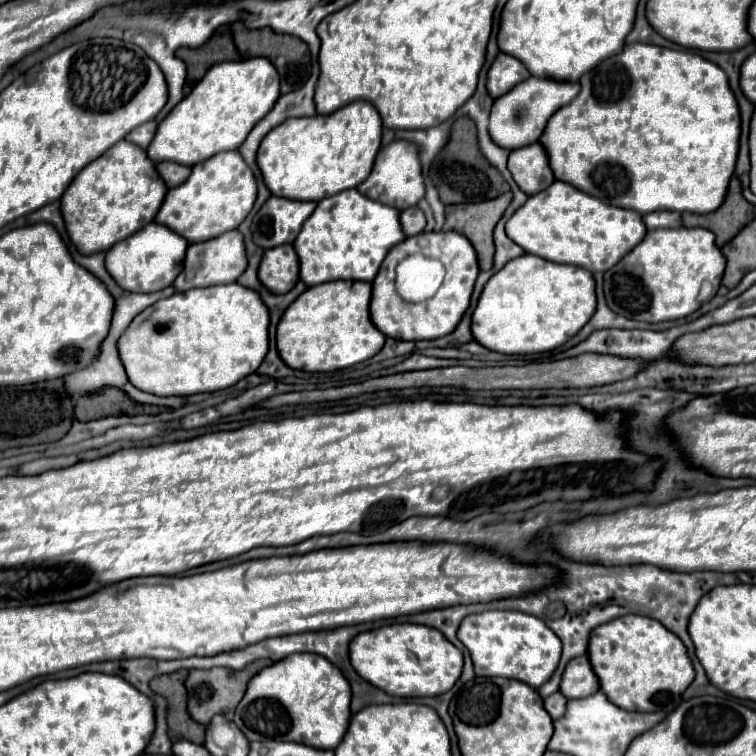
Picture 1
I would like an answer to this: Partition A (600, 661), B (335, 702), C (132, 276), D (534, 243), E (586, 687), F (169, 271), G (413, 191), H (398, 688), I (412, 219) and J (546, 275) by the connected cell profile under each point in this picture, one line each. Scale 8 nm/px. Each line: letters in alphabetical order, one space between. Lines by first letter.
A
B
C F
D
E
G
H
I
J

